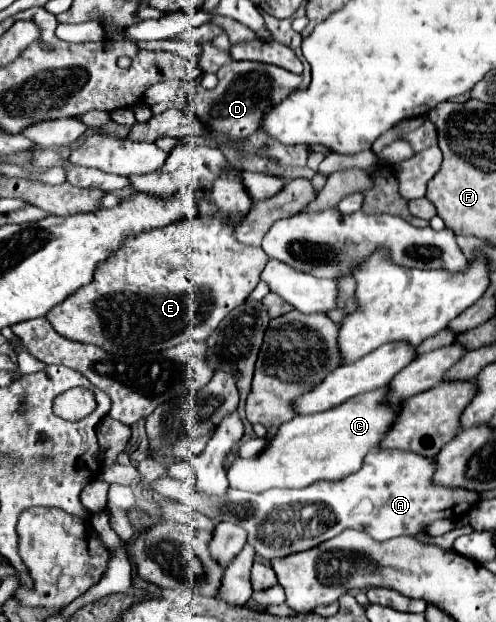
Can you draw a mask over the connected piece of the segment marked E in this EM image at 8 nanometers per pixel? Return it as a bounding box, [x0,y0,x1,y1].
[46,164,268,354]

